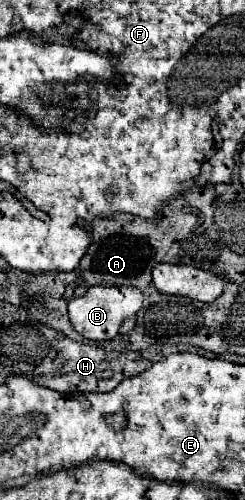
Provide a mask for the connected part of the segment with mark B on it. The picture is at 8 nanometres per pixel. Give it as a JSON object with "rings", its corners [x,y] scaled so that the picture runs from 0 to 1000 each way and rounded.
{"rings":[[[392,570],[367,574],[351,590],[294,598],[278,606],[278,626],[286,626],[286,642],[294,654],[351,678],[367,682],[449,682],[482,670],[490,646],[531,634],[555,630],[580,614],[588,590],[563,574],[424,574],[424,570]]]}

